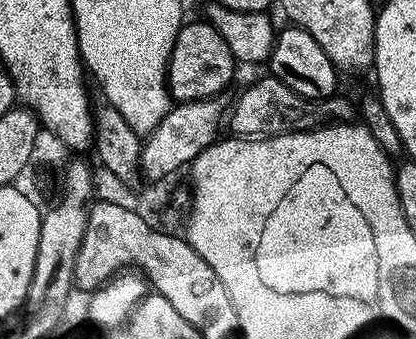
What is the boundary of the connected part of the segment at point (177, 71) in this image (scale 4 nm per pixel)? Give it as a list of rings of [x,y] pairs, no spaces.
[[[203,19],[188,20],[179,30],[171,57],[167,61],[167,92],[176,102],[218,97],[224,92],[222,89],[230,83],[235,68],[235,56],[229,51],[225,39],[217,35],[215,28]]]

